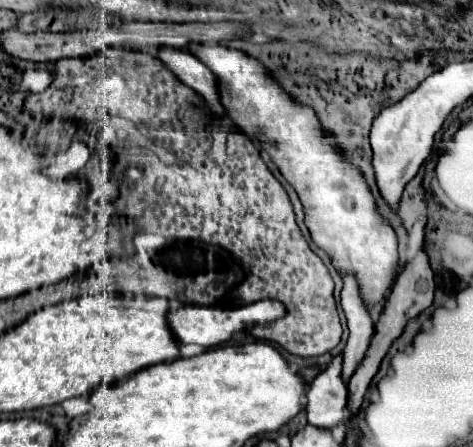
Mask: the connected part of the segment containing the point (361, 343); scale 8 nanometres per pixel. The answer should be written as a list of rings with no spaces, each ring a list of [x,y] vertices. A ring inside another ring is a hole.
[[[345,277],[343,283],[345,285],[341,291],[341,307],[345,311],[349,331],[351,331],[347,347],[343,351],[343,381],[347,383],[349,377],[361,365],[361,361],[369,349],[369,343],[373,337],[373,319],[371,319],[367,307],[363,305],[363,301],[359,301],[359,291],[357,291],[355,279]]]

